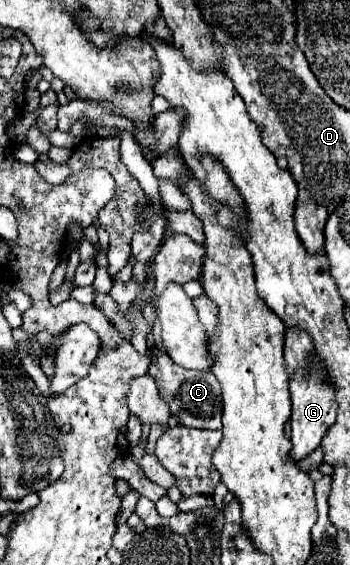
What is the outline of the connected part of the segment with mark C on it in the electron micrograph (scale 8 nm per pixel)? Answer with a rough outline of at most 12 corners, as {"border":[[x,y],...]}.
{"border":[[165,353],[149,367],[179,425],[221,429],[221,385]]}

